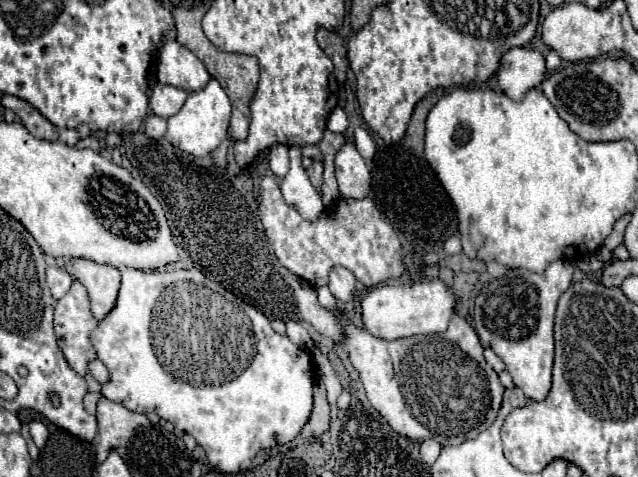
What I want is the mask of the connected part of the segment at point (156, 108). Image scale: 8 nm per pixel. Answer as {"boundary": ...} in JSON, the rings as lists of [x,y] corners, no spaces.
{"boundary":[[[156,84],[152,90],[152,98],[150,98],[150,108],[156,116],[162,118],[170,118],[174,116],[186,102],[188,92],[182,88],[174,88],[174,86],[166,86],[166,84]]]}

